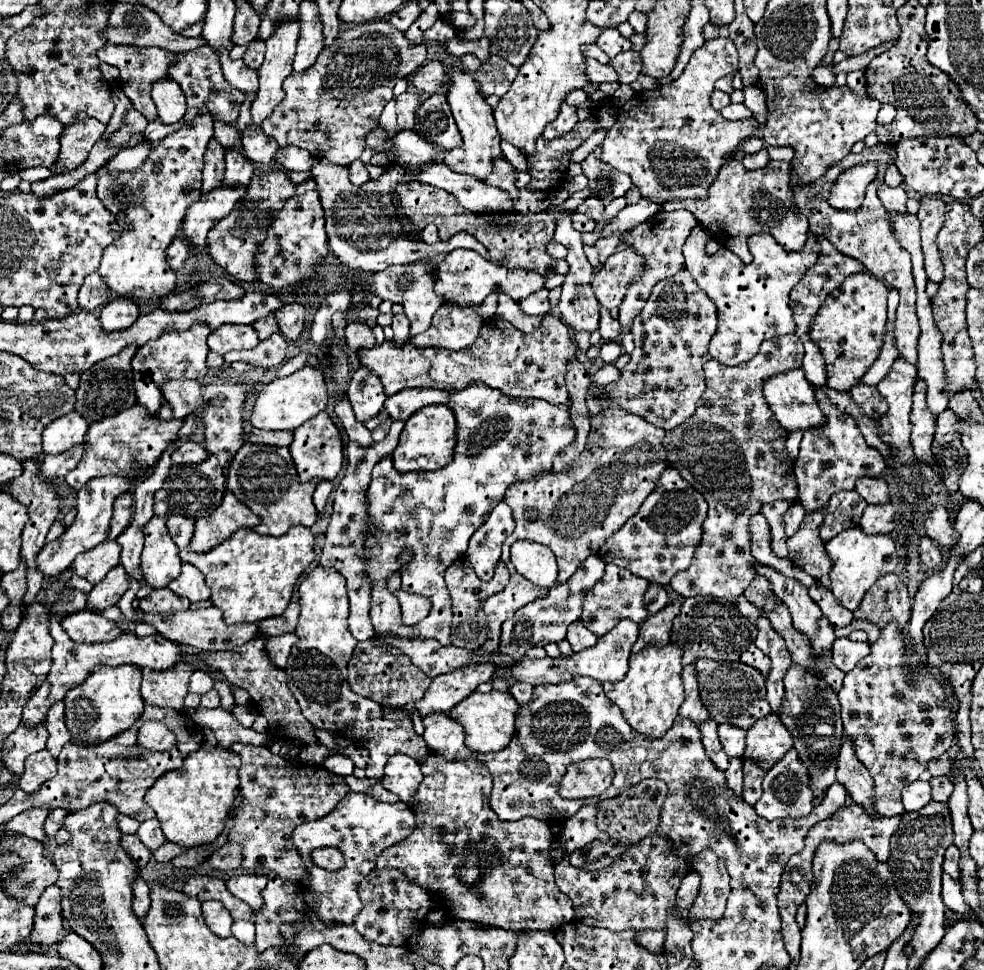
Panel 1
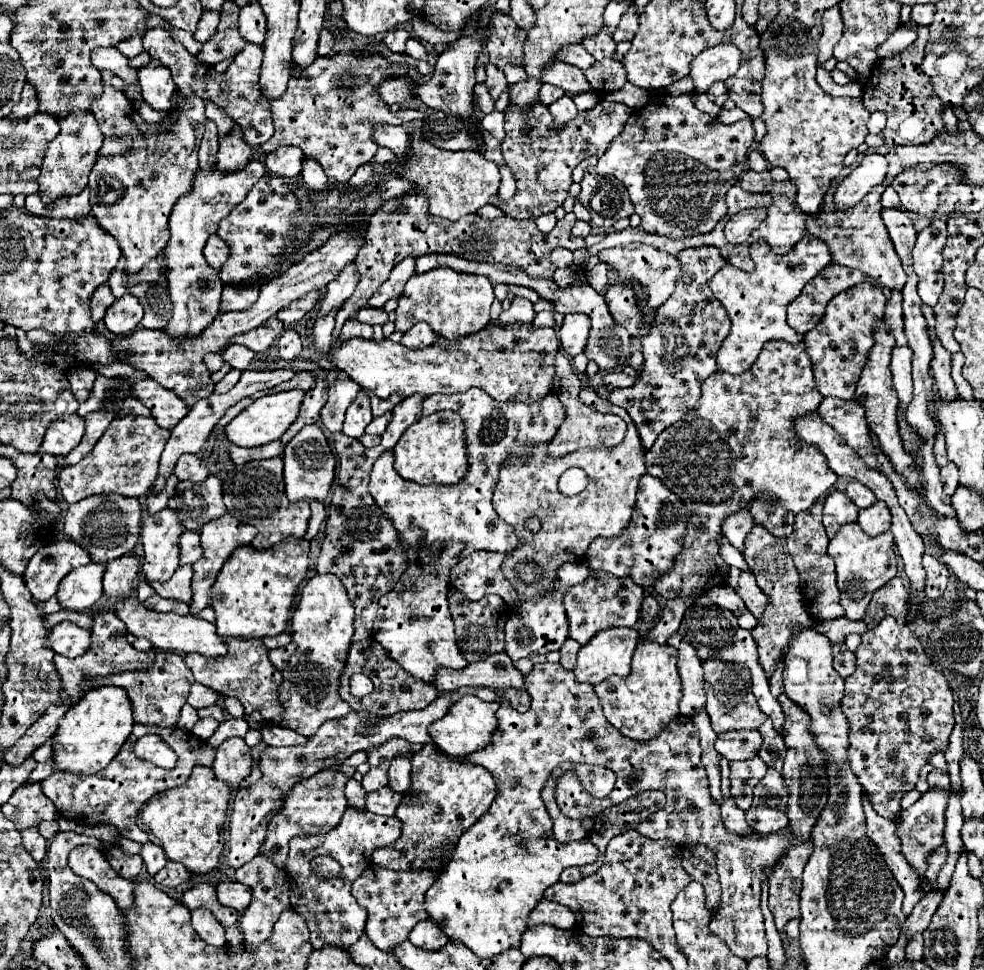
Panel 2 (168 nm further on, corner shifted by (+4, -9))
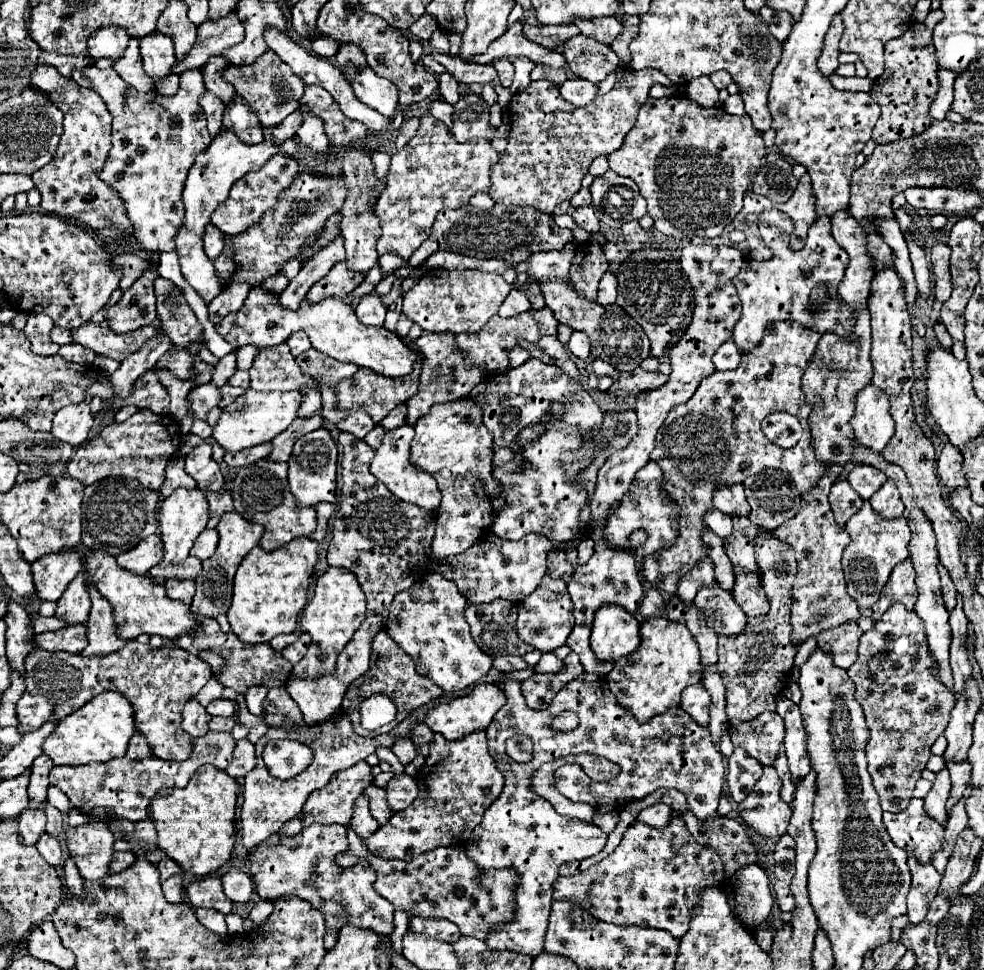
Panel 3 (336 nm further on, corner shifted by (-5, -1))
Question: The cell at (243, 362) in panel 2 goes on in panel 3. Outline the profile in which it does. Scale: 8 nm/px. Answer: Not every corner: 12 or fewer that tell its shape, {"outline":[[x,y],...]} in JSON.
{"outline":[[244,345],[236,351],[238,369],[250,369],[258,353],[256,345]]}

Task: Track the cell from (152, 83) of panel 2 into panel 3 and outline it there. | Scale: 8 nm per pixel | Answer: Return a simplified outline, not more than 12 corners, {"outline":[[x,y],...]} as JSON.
{"outline":[[170,37],[140,39],[144,71],[156,83],[170,75],[176,55]]}

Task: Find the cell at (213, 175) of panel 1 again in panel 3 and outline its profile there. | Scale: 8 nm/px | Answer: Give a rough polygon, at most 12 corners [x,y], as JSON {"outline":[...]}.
{"outline":[[210,91],[200,105],[208,119],[210,137],[222,131],[224,105]]}

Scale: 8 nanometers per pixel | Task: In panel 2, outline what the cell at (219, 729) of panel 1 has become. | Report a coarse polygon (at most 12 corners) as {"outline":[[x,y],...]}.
{"outline":[[233,737],[219,745],[211,769],[237,789],[251,775],[251,749]]}

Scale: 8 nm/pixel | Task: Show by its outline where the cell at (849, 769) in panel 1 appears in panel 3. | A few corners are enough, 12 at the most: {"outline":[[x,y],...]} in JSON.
{"outline":[[912,853],[908,919],[922,923],[942,875]]}

